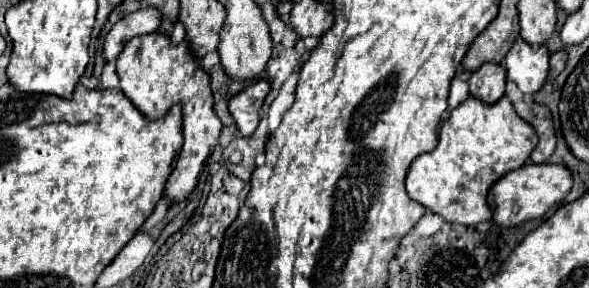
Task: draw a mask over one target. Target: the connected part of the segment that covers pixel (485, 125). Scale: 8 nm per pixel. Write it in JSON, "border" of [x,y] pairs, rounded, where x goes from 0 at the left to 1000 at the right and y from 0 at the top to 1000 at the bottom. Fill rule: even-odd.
{"border":[[[820,219],[806,253],[800,253],[796,267],[800,330],[762,392],[762,413],[752,427],[752,448],[745,455],[742,510],[728,531],[711,538],[691,594],[688,615],[691,677],[701,698],[732,726],[735,740],[749,747],[762,774],[803,788],[817,767],[830,767],[834,760],[834,726],[827,719],[830,649],[861,594],[881,587],[908,517],[912,497],[908,448],[874,392],[868,344],[854,330],[857,288],[861,288],[857,240],[844,219]]]}

